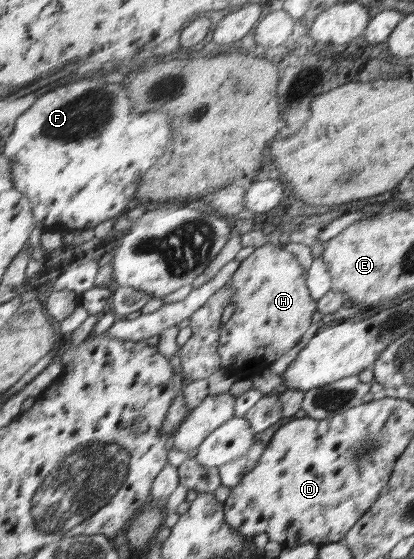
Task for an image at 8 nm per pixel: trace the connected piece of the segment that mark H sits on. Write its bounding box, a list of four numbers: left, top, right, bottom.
[219,244,317,368]

